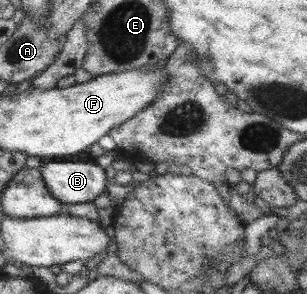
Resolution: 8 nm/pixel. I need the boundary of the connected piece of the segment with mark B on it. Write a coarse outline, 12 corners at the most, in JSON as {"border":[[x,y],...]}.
{"border":[[53,159],[39,171],[64,206],[106,191],[98,163]]}

